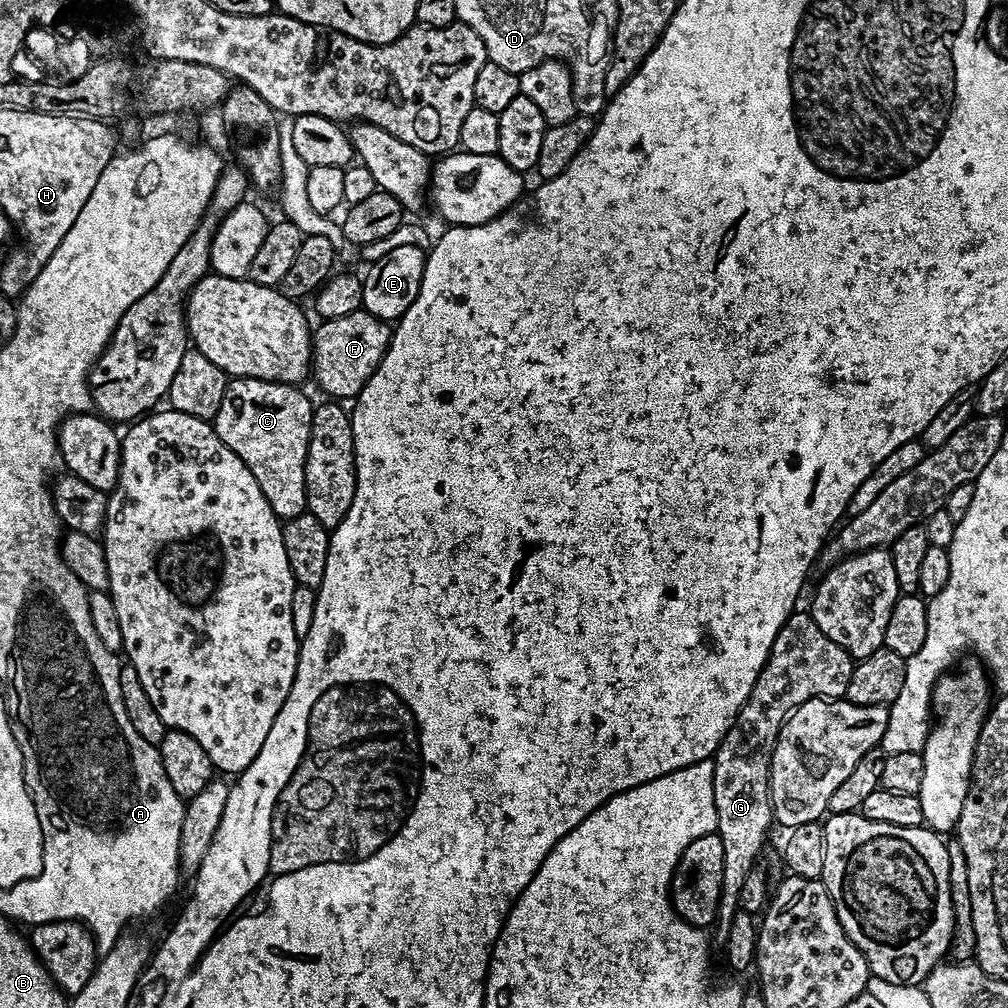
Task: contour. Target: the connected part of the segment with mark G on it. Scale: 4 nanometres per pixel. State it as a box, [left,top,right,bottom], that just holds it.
[712,611,854,918]

